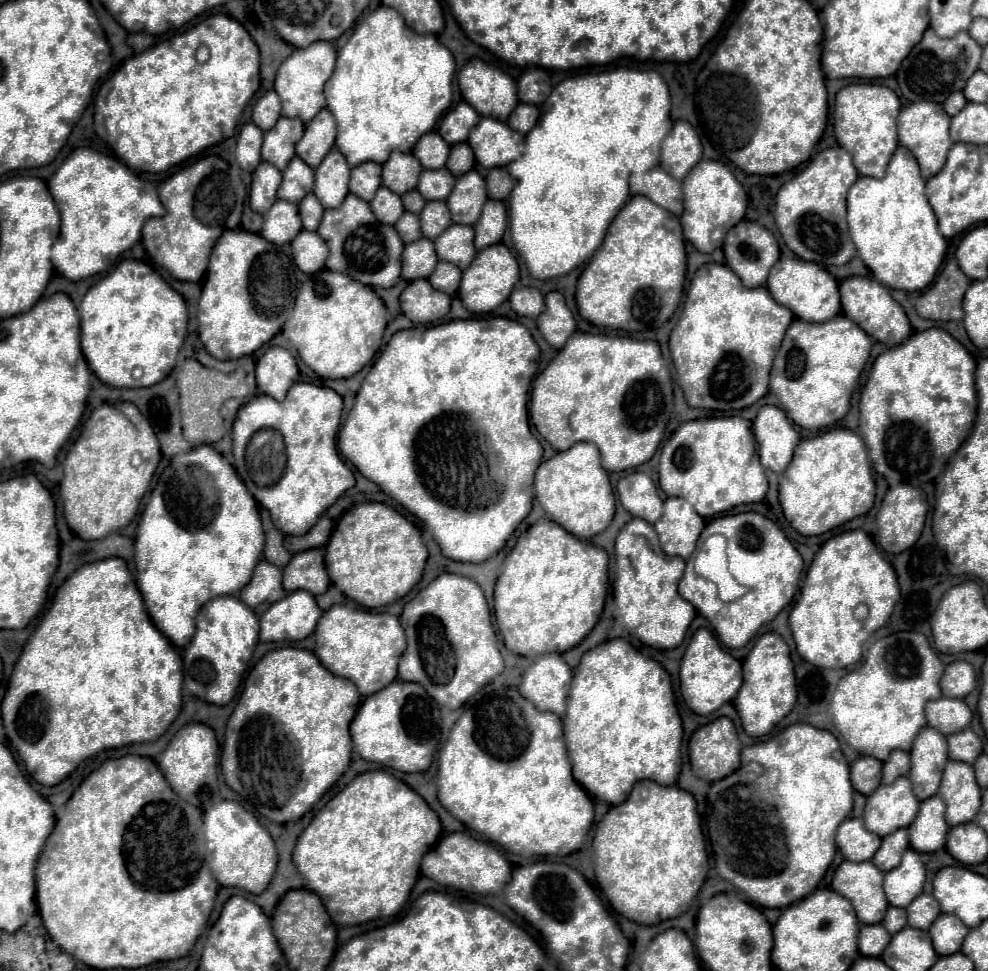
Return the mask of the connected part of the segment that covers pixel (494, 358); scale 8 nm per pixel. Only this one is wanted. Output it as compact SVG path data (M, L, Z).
M490 317L490 319L458 319L448 321L440 325L418 325L412 329L404 329L394 333L386 349L380 353L376 363L372 365L370 373L364 377L362 387L356 395L354 407L350 409L346 423L338 435L338 449L346 459L372 483L376 483L386 495L390 495L396 503L400 503L404 509L408 509L412 515L416 515L420 521L426 523L426 527L432 531L434 541L440 545L442 555L454 559L454 561L470 561L470 563L482 563L490 557L494 557L508 537L514 533L514 529L520 525L520 521L530 513L532 509L532 481L534 471L542 459L542 445L530 431L528 421L528 389L532 383L532 377L538 369L538 345L532 339L530 331L508 317Z

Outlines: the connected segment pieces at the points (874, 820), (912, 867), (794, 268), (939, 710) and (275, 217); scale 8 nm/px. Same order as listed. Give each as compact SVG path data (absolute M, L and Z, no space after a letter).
M900 777L890 785L880 785L868 795L864 809L864 825L868 831L884 837L900 827L908 827L916 817L920 801L912 791L908 777Z
M908 849L902 855L902 863L884 875L884 893L888 903L894 907L906 907L922 893L924 881L926 871L920 853Z
M780 259L768 275L768 293L784 307L788 307L798 319L822 323L840 313L840 293L836 279L818 263L808 263L804 259Z
M940 697L936 701L928 701L926 705L928 725L940 731L942 735L950 735L968 727L972 719L972 711L962 699Z
M276 199L276 203L264 213L262 235L270 243L286 245L300 233L300 229L302 229L302 221L296 203Z

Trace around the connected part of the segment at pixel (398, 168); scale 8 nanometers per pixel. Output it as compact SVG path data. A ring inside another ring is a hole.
M394 151L390 155L390 159L382 165L384 187L388 187L390 191L394 191L398 195L412 191L418 183L420 173L422 173L422 165L412 153Z

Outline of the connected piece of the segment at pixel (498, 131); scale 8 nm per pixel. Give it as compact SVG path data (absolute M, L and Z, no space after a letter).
M480 119L468 139L476 161L486 167L506 167L524 153L524 135L498 119Z

